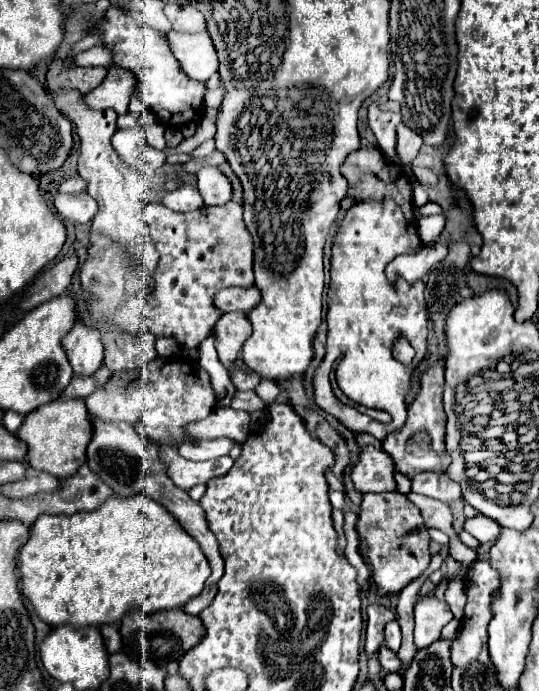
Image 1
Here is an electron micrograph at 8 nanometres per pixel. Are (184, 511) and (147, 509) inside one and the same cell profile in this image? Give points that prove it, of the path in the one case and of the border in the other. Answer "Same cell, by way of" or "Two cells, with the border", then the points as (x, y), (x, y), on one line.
Two cells, with the border (123, 497), (135, 496), (137, 493), (151, 496), (151, 499), (157, 500), (164, 508), (167, 508), (182, 525), (182, 528), (194, 537)

